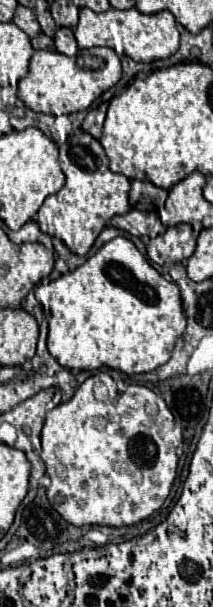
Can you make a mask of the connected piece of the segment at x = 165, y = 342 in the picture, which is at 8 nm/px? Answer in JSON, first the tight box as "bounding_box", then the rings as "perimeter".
{"bounding_box":[35,237,187,375],"perimeter":[[[115,237],[107,241],[81,267],[61,275],[59,279],[39,283],[35,287],[35,297],[43,305],[49,321],[49,353],[65,369],[95,371],[99,367],[111,367],[127,375],[153,371],[169,361],[175,341],[183,335],[187,325],[179,287],[157,273],[127,237]]]}

